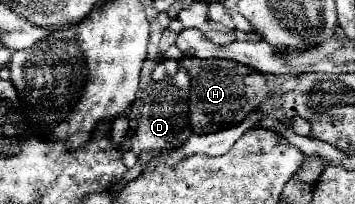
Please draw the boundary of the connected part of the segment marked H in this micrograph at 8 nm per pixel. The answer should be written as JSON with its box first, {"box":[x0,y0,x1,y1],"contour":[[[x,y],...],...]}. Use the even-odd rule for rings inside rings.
{"box":[179,58,267,134],"contour":[[[179,58],[179,66],[191,76],[191,96],[189,96],[189,120],[197,134],[217,132],[221,128],[239,124],[245,116],[261,106],[267,98],[267,80],[261,72],[247,68],[233,60],[223,58]]]}

